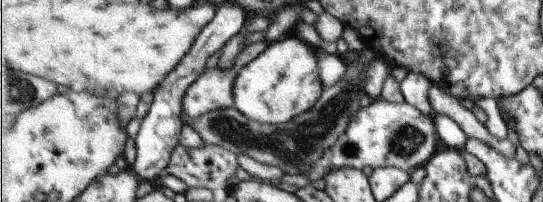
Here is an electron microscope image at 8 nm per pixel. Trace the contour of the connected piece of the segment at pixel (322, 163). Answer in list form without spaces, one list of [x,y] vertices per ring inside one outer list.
[[[382,98],[368,101],[351,118],[347,132],[337,144],[323,154],[323,158],[311,166],[308,178],[311,181],[325,179],[329,172],[341,167],[373,169],[391,167],[412,172],[417,166],[424,167],[435,156],[437,150],[437,126],[434,116],[423,116],[412,104],[391,103]]]

